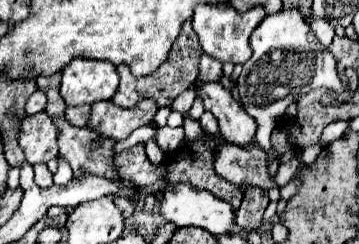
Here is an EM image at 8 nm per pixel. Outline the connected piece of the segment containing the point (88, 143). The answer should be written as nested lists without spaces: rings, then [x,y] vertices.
[[[54,74],[54,76],[38,76],[36,80],[38,88],[46,92],[48,96],[48,104],[46,104],[46,114],[52,116],[56,128],[58,128],[58,146],[60,146],[60,156],[66,158],[70,162],[70,168],[74,170],[74,176],[78,176],[78,164],[90,164],[88,172],[90,174],[96,174],[96,176],[104,176],[104,178],[110,178],[110,180],[116,180],[118,174],[116,170],[112,168],[112,160],[114,160],[114,140],[108,140],[108,138],[102,138],[98,136],[96,132],[92,132],[90,128],[74,128],[72,124],[68,124],[68,120],[64,118],[64,100],[60,96],[60,74]]]

